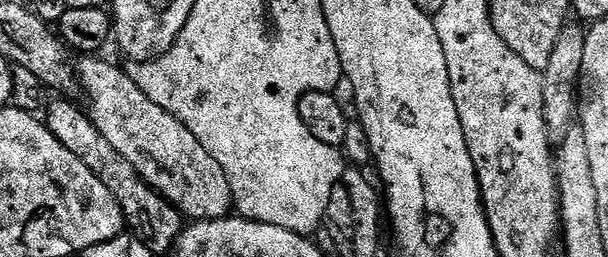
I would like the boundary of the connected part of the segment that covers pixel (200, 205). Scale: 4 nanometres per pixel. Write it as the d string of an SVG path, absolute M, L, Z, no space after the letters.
M83 55L77 61L78 84L87 92L87 101L91 104L89 116L91 122L105 135L105 139L112 145L113 151L121 155L121 159L129 159L133 167L141 174L143 180L151 188L156 189L165 200L170 201L184 218L192 222L212 221L222 217L232 216L235 196L231 190L231 180L225 175L221 163L201 147L201 139L177 119L177 115L169 115L165 107L157 107L141 87L131 78L130 72L125 68L118 69L107 61L102 61L99 55Z

